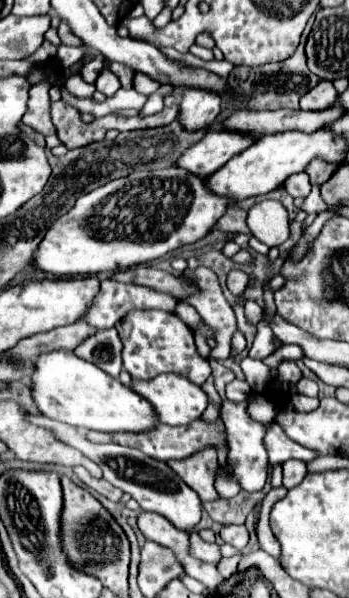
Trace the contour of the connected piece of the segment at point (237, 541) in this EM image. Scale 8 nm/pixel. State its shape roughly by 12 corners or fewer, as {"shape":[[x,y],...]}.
{"shape":[[223,526],[221,538],[237,550],[249,542],[245,526]]}

